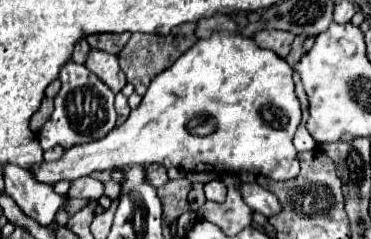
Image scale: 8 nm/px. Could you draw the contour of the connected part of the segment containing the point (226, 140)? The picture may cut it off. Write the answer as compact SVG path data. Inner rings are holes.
M221 32L199 40L173 66L157 74L139 108L105 138L69 148L63 158L35 166L39 182L77 180L95 170L115 170L127 164L161 164L191 172L205 164L215 172L251 172L271 180L291 180L299 174L293 134L301 122L293 68L273 50L259 48L251 38ZM213 122L211 128L199 126Z

